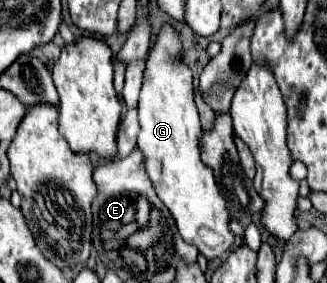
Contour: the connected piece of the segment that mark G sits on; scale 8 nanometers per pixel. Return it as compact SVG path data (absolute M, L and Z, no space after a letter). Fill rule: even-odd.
M164 22L148 52L144 68L144 84L138 102L138 148L144 154L144 170L158 198L174 216L184 242L194 244L206 260L214 260L232 246L234 234L228 230L230 214L216 186L212 168L200 158L204 130L194 102L192 80L192 70L182 62L182 34Z

